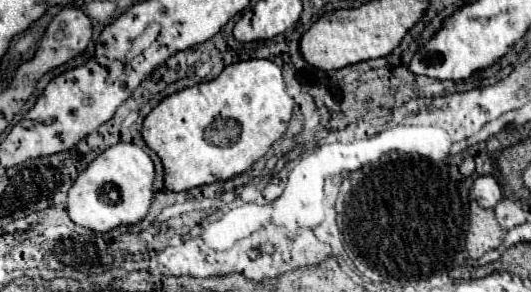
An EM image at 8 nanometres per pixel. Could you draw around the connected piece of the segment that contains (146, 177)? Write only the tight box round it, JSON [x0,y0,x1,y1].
[67,143,155,233]

